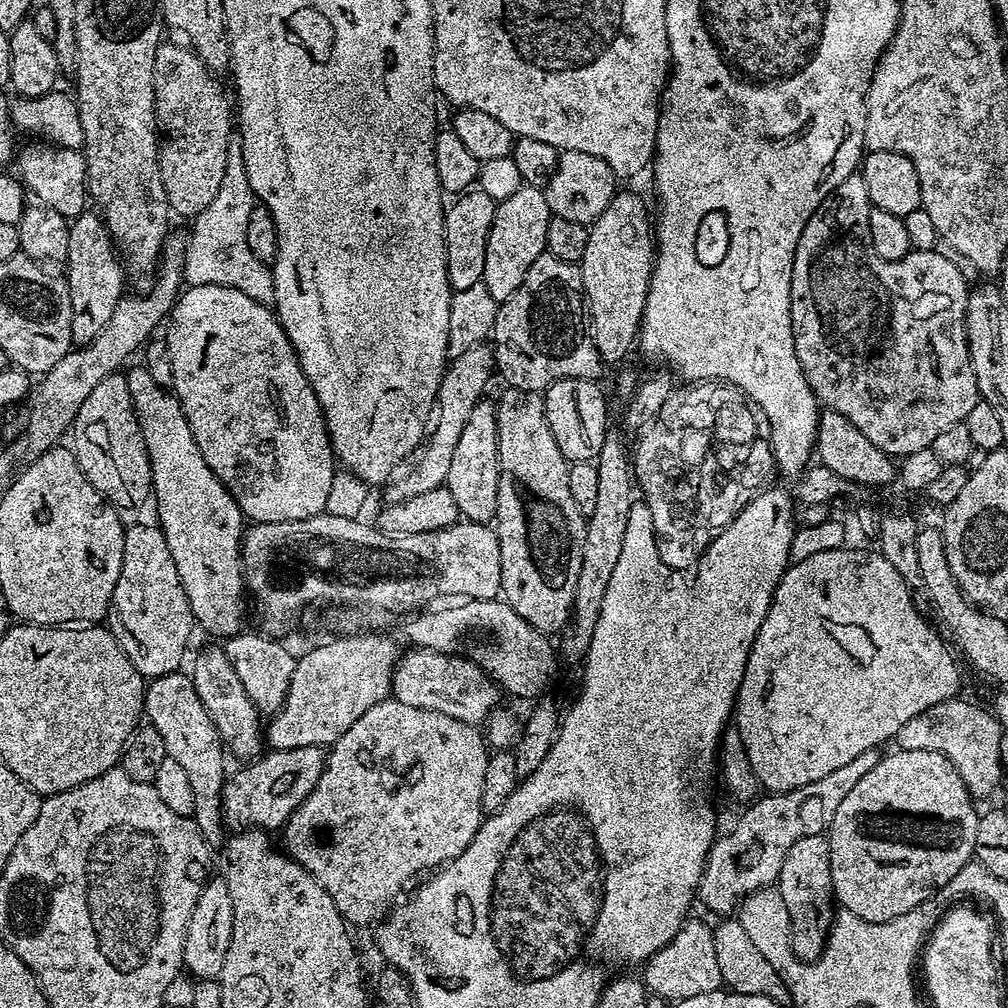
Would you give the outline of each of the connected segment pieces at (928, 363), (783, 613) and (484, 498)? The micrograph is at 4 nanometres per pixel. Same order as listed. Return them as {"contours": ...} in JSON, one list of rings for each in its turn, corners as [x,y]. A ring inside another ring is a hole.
{"contours":[[[[856,173],[850,178],[846,178],[846,182],[842,182],[842,186],[838,186],[835,192],[824,201],[824,205],[806,222],[794,254],[794,270],[790,282],[790,322],[798,362],[802,366],[804,376],[810,382],[817,401],[825,409],[842,414],[842,418],[846,418],[851,424],[858,426],[858,430],[862,430],[862,434],[866,434],[866,438],[870,438],[870,442],[874,442],[874,446],[878,446],[878,450],[882,450],[887,456],[903,458],[914,454],[914,450],[931,448],[934,438],[938,438],[938,434],[942,434],[942,430],[950,430],[950,426],[964,423],[970,410],[974,410],[974,406],[981,403],[982,397],[970,358],[968,331],[966,330],[970,280],[969,277],[962,274],[962,270],[958,270],[954,261],[946,258],[943,251],[940,250],[935,252],[913,250],[897,260],[878,258],[870,238],[872,210],[870,190],[866,190],[863,175]]],[[[845,546],[838,550],[822,550],[822,554],[810,554],[810,558],[797,560],[784,572],[780,585],[772,599],[770,610],[762,622],[762,630],[754,638],[754,646],[750,650],[750,658],[746,662],[746,670],[742,674],[742,686],[736,695],[734,709],[734,728],[740,733],[744,749],[752,767],[755,783],[765,793],[789,792],[802,786],[810,786],[810,782],[818,782],[818,778],[826,778],[833,770],[846,766],[866,750],[879,749],[880,744],[891,741],[898,730],[931,707],[938,706],[944,700],[955,697],[960,691],[960,668],[952,657],[944,640],[928,625],[929,621],[914,606],[912,592],[902,582],[902,574],[886,562],[879,551],[863,552],[860,548]]],[[[485,398],[474,406],[462,435],[458,437],[458,446],[454,458],[450,461],[450,474],[446,486],[454,496],[461,517],[474,524],[491,525],[496,519],[498,506],[498,422],[496,406],[491,399]]]]}

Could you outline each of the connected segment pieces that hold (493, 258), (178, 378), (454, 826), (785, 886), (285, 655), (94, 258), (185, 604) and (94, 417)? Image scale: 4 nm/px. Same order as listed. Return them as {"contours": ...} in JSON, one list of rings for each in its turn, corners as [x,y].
{"contours":[[[[523,186],[510,198],[497,203],[494,222],[490,226],[490,238],[486,238],[486,266],[483,283],[490,290],[490,298],[496,301],[510,298],[518,286],[522,286],[522,278],[526,278],[526,270],[534,266],[539,256],[545,255],[546,226],[550,226],[553,213],[547,205],[545,189]]],[[[194,285],[185,287],[177,296],[166,317],[167,328],[170,362],[174,362],[174,395],[186,414],[186,422],[190,422],[194,442],[198,442],[206,466],[228,487],[245,517],[257,524],[269,524],[321,515],[338,464],[320,403],[275,311],[239,290]]],[[[391,698],[378,702],[370,706],[370,710],[366,710],[366,714],[362,714],[362,718],[358,718],[358,722],[354,722],[354,726],[350,726],[350,730],[346,730],[346,734],[342,734],[342,738],[338,738],[336,743],[327,749],[322,778],[318,778],[318,786],[310,790],[310,794],[304,799],[304,804],[298,806],[298,810],[294,810],[294,814],[282,829],[283,851],[291,856],[294,862],[301,864],[316,879],[318,886],[322,886],[322,890],[330,894],[330,898],[334,898],[334,906],[338,906],[340,917],[344,921],[352,926],[368,923],[371,925],[385,915],[386,909],[393,903],[391,900],[403,888],[411,889],[417,883],[416,876],[423,877],[449,864],[462,854],[462,850],[466,850],[466,846],[470,846],[474,834],[478,834],[480,821],[486,815],[482,806],[482,781],[486,775],[489,755],[490,748],[486,743],[485,733],[475,724],[458,722],[458,718],[450,718],[450,714],[438,714],[438,710],[406,706],[406,702],[398,702]]],[[[824,836],[798,838],[782,862],[778,891],[792,923],[792,949],[800,960],[814,962],[824,952],[828,933],[834,923],[834,897],[830,878],[830,850]]],[[[241,630],[235,636],[227,637],[222,644],[226,658],[230,658],[230,666],[234,666],[234,674],[238,674],[238,679],[242,682],[245,694],[261,714],[280,711],[290,690],[290,678],[294,678],[297,657],[292,656],[291,650],[280,643],[284,642],[259,631]]],[[[85,210],[68,225],[68,258],[66,279],[70,290],[70,334],[72,343],[83,346],[94,342],[102,334],[102,326],[110,322],[114,306],[125,295],[125,269],[114,251],[104,222],[95,211]]],[[[129,523],[125,527],[122,570],[114,586],[106,624],[141,676],[155,678],[181,671],[180,663],[184,660],[194,621],[186,590],[182,590],[178,578],[178,566],[174,566],[174,554],[170,554],[170,546],[166,546],[164,531],[155,523]]],[[[113,374],[102,378],[82,402],[70,429],[70,447],[78,466],[96,491],[117,510],[136,508],[152,492],[152,471],[142,438],[136,407],[130,398],[128,377]]]]}

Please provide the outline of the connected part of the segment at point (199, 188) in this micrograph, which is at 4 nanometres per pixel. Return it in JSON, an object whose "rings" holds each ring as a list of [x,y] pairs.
{"rings":[[[161,46],[154,58],[154,98],[156,122],[160,141],[160,173],[166,190],[169,211],[173,215],[193,218],[214,199],[226,171],[227,143],[234,132],[234,112],[230,100],[224,97],[215,75],[209,72],[191,47],[168,48]]]}

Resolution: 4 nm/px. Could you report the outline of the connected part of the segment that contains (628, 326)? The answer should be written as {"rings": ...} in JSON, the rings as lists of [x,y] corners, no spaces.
{"rings":[[[617,191],[606,210],[603,210],[588,228],[586,254],[582,254],[578,265],[584,283],[583,294],[586,301],[586,316],[590,321],[590,339],[601,360],[609,365],[618,363],[637,343],[653,263],[654,224],[651,219],[648,221],[648,208],[638,193]]]}

